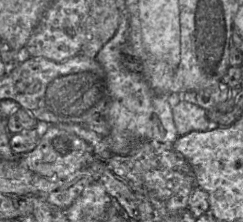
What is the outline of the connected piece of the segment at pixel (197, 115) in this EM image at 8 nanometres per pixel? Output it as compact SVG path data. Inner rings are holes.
M172 94L167 98L172 107L174 124L179 136L210 129L211 121L204 108L195 102L181 99L181 94Z

